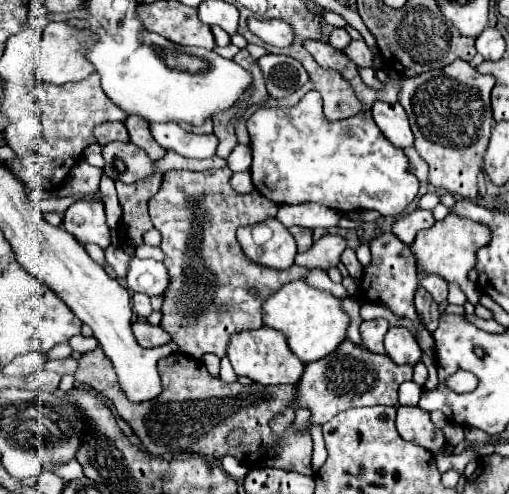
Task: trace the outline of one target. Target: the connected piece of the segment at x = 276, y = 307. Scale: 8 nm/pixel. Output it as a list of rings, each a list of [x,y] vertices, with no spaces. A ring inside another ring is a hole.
[[[291,281],[283,285],[273,297],[263,303],[263,323],[271,329],[279,329],[287,335],[291,351],[303,361],[319,361],[333,353],[345,339],[349,327],[349,315],[343,311],[341,301],[329,291],[315,289],[307,281]]]

